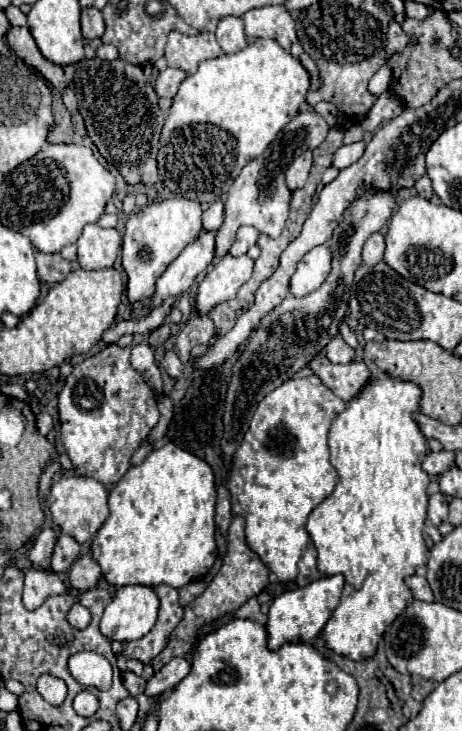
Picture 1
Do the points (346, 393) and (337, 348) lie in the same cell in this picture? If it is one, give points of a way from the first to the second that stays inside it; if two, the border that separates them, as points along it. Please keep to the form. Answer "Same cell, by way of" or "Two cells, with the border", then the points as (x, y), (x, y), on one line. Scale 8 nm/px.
Two cells, with the border (324, 351), (326, 351), (327, 358), (329, 358), (331, 362), (337, 364), (346, 364), (356, 359)

